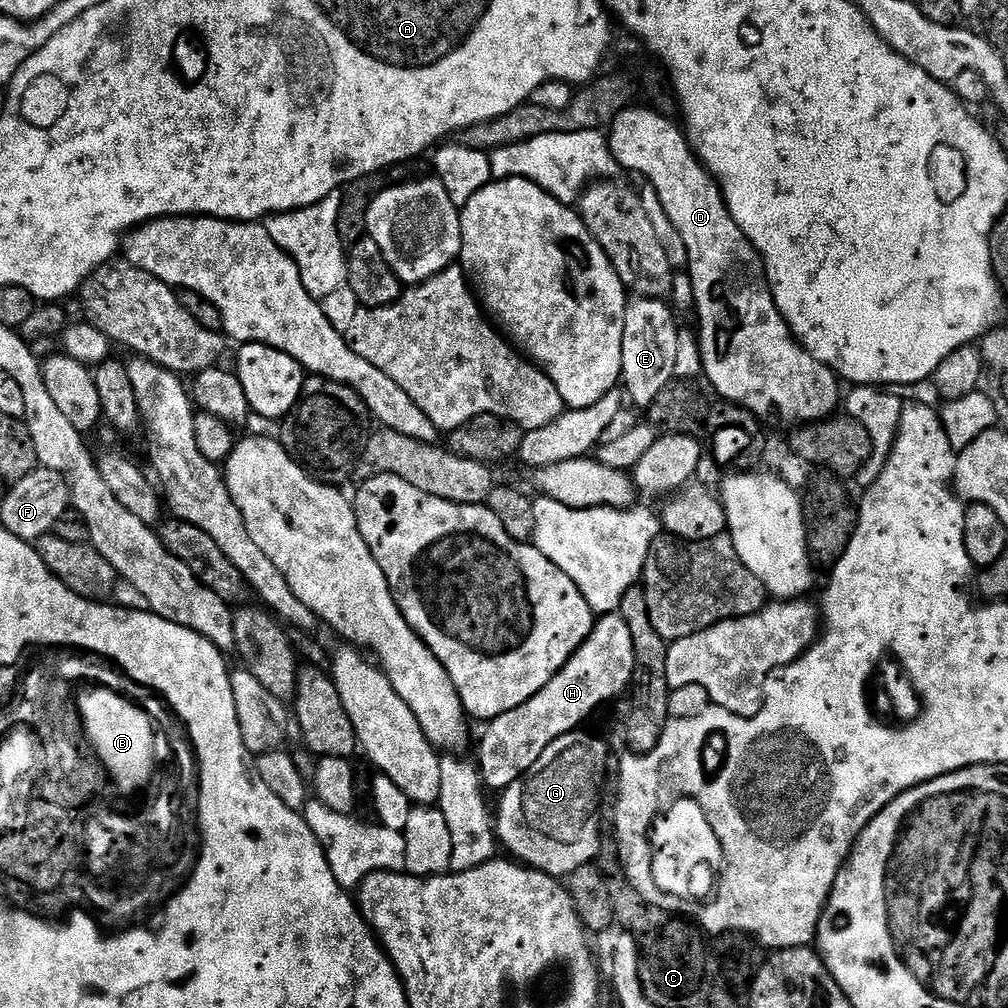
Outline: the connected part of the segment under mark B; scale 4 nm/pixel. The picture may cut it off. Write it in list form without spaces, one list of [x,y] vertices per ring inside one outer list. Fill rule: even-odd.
[[[98,686],[75,692],[72,705],[74,714],[79,716],[79,722],[83,727],[84,744],[88,744],[90,739],[94,740],[122,788],[132,790],[139,787],[147,779],[148,772],[148,727],[152,725],[149,716],[130,708],[128,704],[124,704],[122,700],[114,698]]]

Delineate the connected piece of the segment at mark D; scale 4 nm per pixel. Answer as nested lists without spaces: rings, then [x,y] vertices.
[[[629,106],[620,112],[614,118],[614,122],[610,125],[610,131],[607,133],[608,147],[614,150],[616,161],[620,163],[621,169],[632,172],[641,172],[643,179],[654,186],[654,190],[658,192],[658,198],[664,207],[666,214],[670,218],[670,222],[674,224],[676,230],[682,236],[682,240],[686,244],[686,254],[688,255],[688,265],[686,274],[692,279],[692,296],[696,299],[696,312],[700,315],[700,328],[698,327],[698,337],[700,343],[701,362],[703,364],[703,375],[708,376],[710,383],[716,387],[716,392],[721,401],[729,404],[737,404],[742,406],[746,411],[753,412],[762,422],[768,420],[777,420],[780,424],[792,424],[791,426],[803,426],[805,424],[814,424],[818,420],[827,420],[837,411],[836,408],[841,407],[842,392],[840,396],[840,384],[835,372],[827,368],[821,360],[815,360],[806,349],[800,347],[799,340],[793,336],[788,328],[787,322],[782,318],[782,314],[778,310],[778,306],[772,297],[772,285],[769,284],[767,276],[764,274],[764,259],[756,252],[756,247],[746,238],[746,234],[742,234],[742,230],[738,226],[738,222],[734,222],[734,218],[730,214],[730,210],[726,206],[724,196],[720,193],[720,186],[712,179],[712,175],[708,173],[708,169],[700,162],[699,156],[696,155],[693,145],[690,143],[687,135],[682,131],[679,123],[675,124],[675,119],[667,116],[660,116],[651,107],[636,108],[637,106]]]

